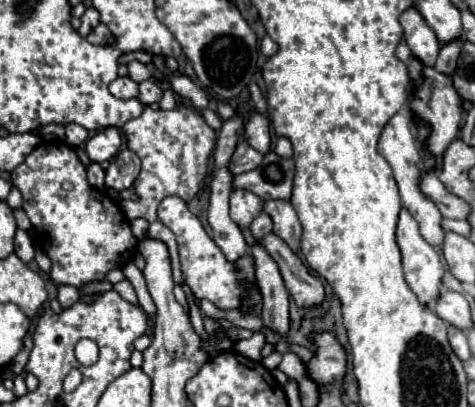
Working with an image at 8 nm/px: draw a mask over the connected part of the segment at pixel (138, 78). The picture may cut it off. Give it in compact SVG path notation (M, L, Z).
M131 62L127 68L129 68L129 78L135 80L137 84L143 82L143 80L149 80L149 78L151 78L151 72L149 72L147 66L141 64L141 62Z

